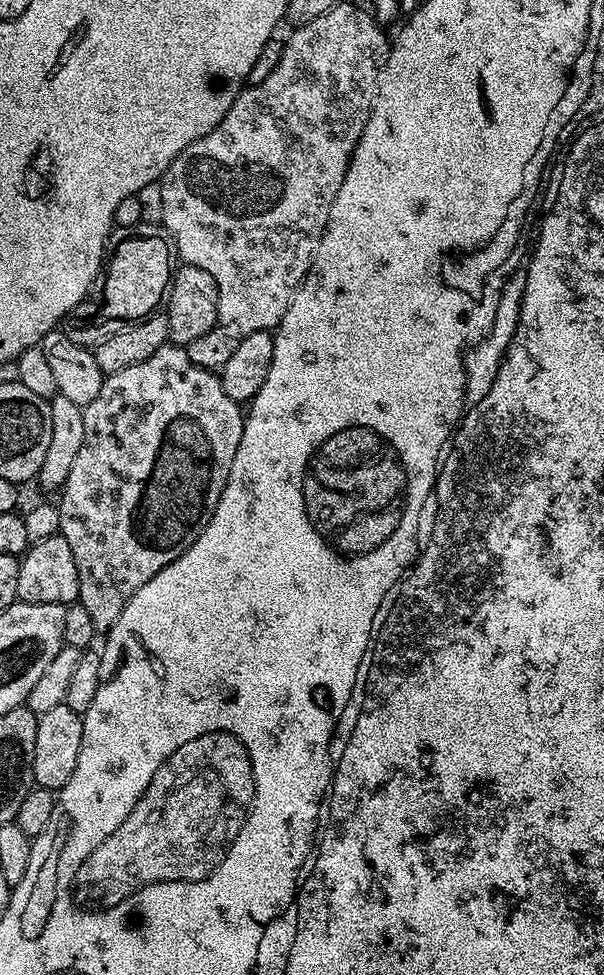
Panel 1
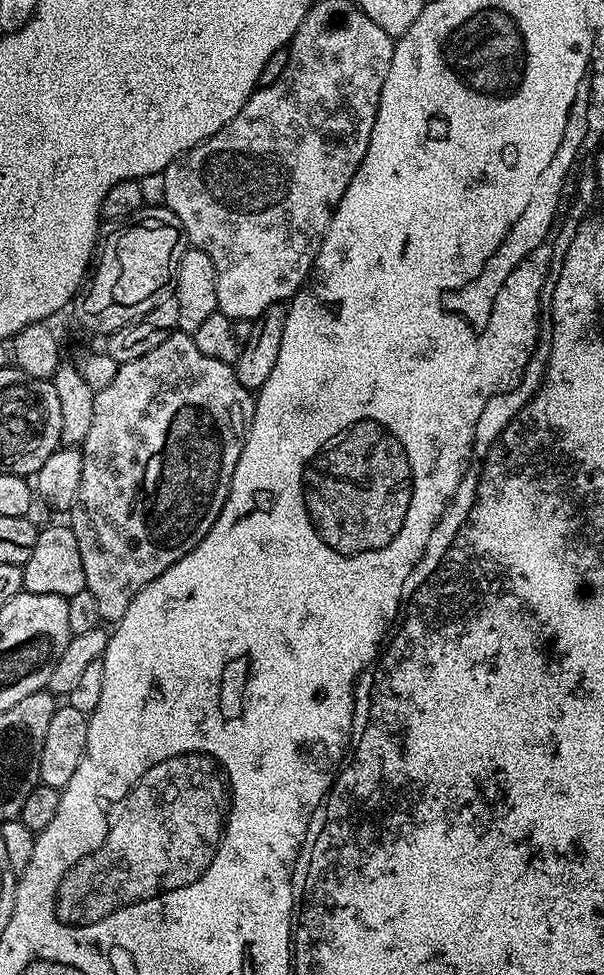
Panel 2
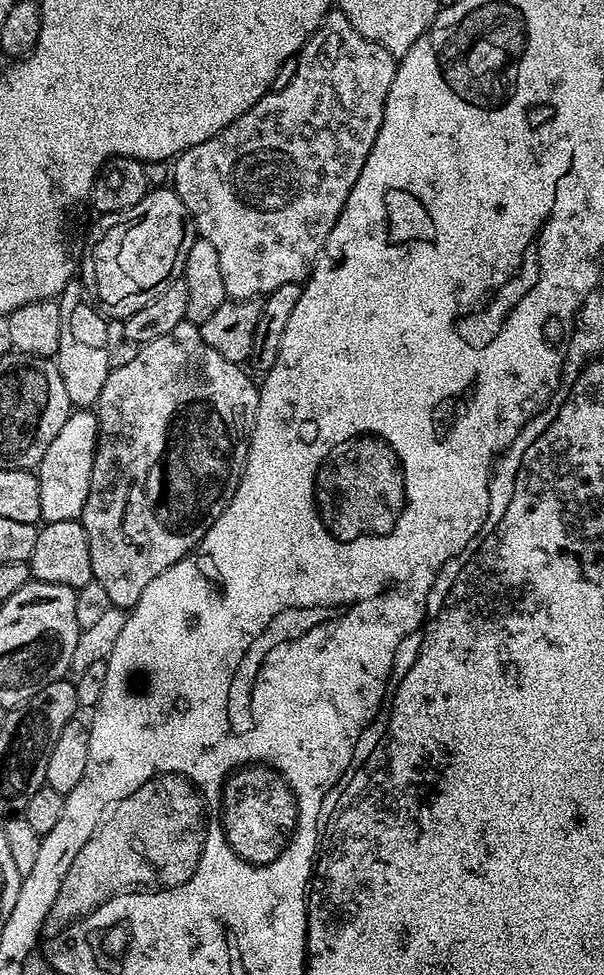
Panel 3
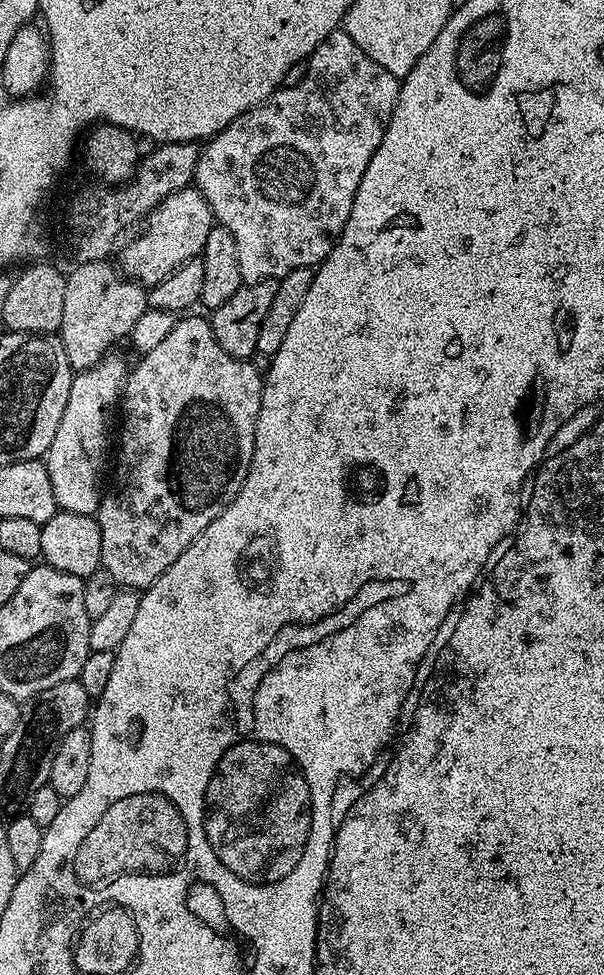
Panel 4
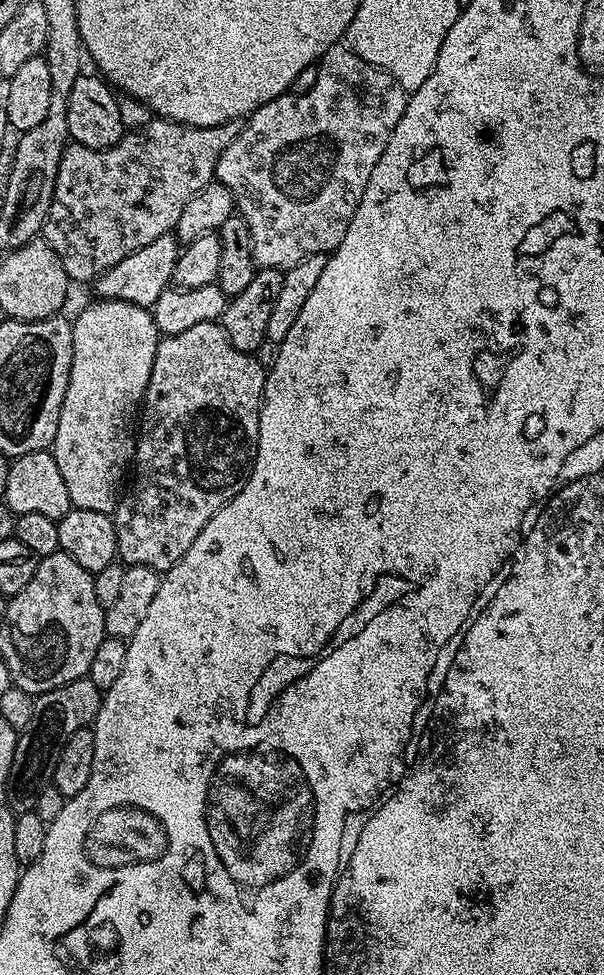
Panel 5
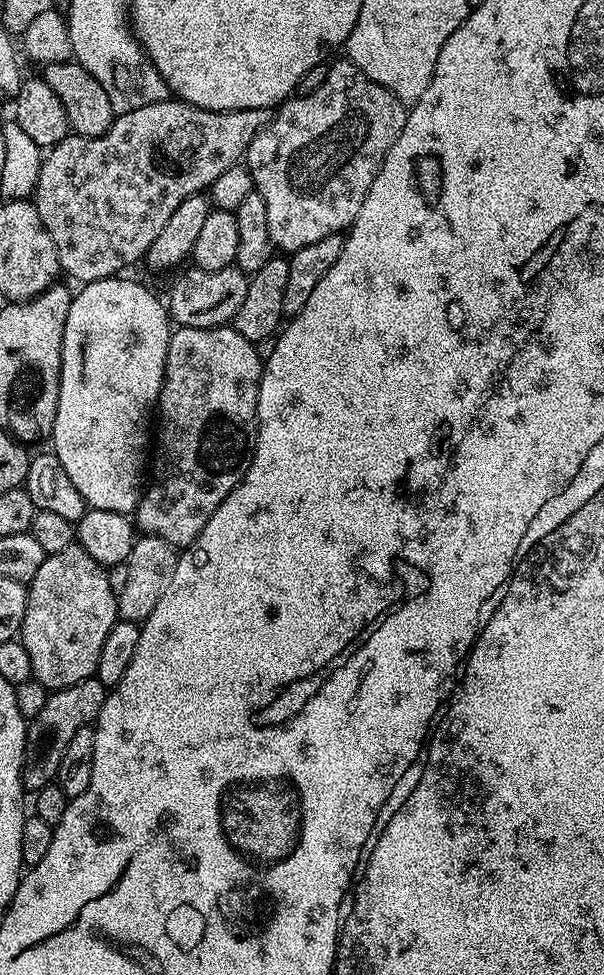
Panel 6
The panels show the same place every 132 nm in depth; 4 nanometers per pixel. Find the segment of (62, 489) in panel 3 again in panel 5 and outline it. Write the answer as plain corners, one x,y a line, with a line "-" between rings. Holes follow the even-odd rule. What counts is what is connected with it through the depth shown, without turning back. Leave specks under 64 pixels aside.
97,299
95,303
82,309
80,317
75,317
72,326
70,382
66,386
66,398
62,402
58,418
56,441
50,451
58,462
58,470
66,482
66,490
70,490
72,507
112,514
116,511
120,483
123,482
124,475
125,480
129,475
130,461
133,459
137,441
134,435
134,412
132,416
131,410
123,408
116,400
125,400
128,404
136,405
143,401
162,333
147,308
121,300

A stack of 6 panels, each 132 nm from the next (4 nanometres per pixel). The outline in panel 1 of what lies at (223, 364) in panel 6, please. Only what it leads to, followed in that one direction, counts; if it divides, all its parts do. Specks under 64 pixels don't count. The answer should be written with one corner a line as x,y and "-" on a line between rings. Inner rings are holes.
171,342
154,350
146,362
107,373
98,398
83,410
86,435
82,451
58,493
59,535
70,542
74,566
78,566
78,602
86,606
97,633
106,634
132,595
184,553
210,522
210,509
218,506
238,442
242,442
245,413
222,390
217,373
194,366
187,347

